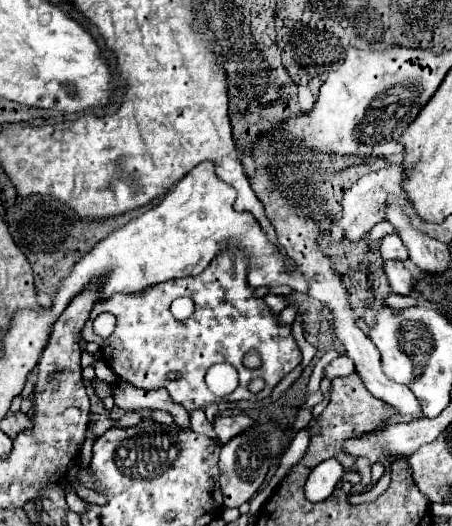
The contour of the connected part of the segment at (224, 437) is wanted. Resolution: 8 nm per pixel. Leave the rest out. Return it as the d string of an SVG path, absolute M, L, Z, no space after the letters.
M232 415L232 417L218 417L214 423L214 431L218 433L222 443L228 443L234 439L234 435L240 435L246 431L246 427L252 427L254 421L248 415Z

